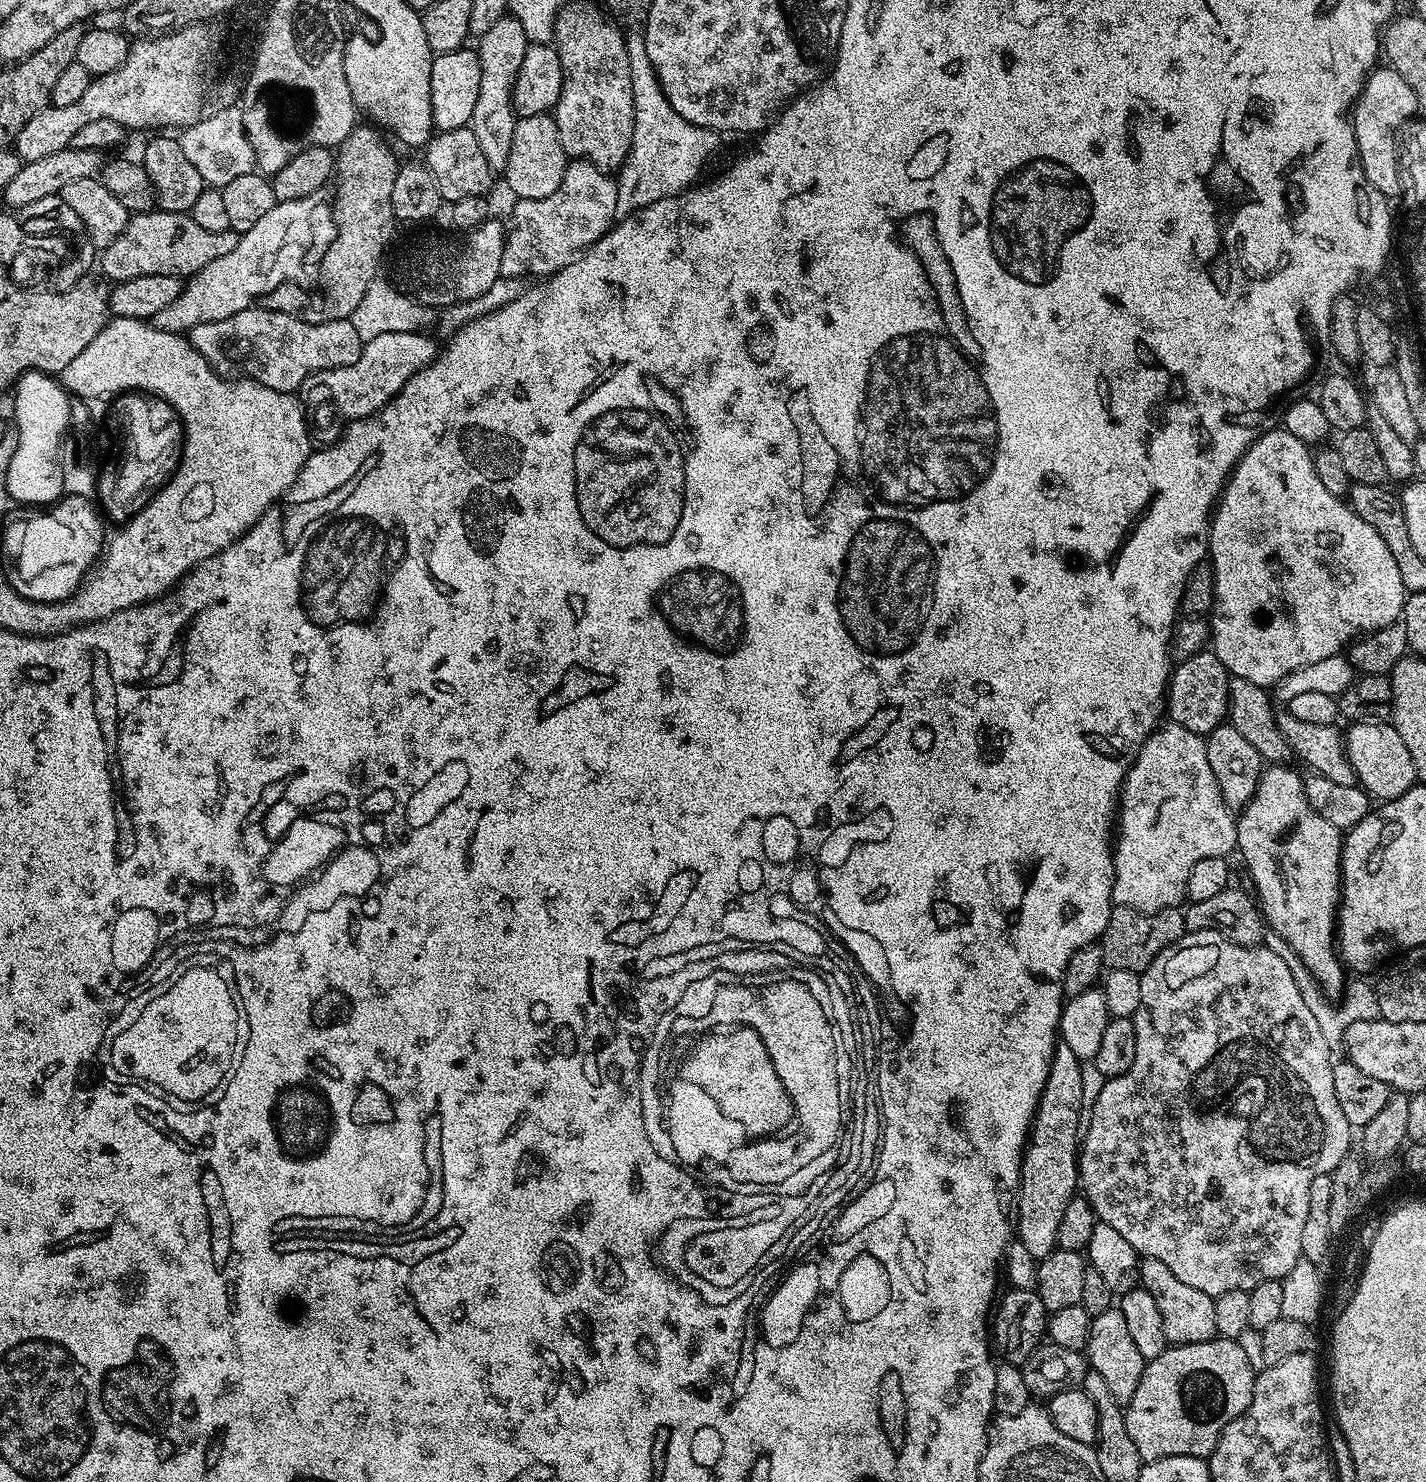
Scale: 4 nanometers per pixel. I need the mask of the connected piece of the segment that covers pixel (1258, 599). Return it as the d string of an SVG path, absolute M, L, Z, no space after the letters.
M1283 430L1277 432L1264 432L1255 437L1252 443L1248 445L1248 449L1244 452L1243 458L1237 462L1224 485L1224 490L1220 494L1220 499L1216 501L1216 507L1210 517L1208 531L1206 533L1206 556L1210 561L1212 570L1212 610L1210 613L1210 650L1222 662L1222 666L1226 666L1226 670L1235 678L1246 678L1250 682L1254 682L1259 688L1268 690L1281 680L1286 674L1290 674L1295 668L1302 666L1310 666L1310 662L1322 662L1322 658L1330 658L1337 655L1341 650L1347 649L1361 634L1376 632L1380 628L1385 628L1391 624L1397 623L1401 619L1404 611L1404 602L1406 593L1402 586L1402 577L1398 574L1398 566L1394 563L1390 550L1386 550L1386 542L1382 542L1382 538L1378 538L1378 530L1374 530L1374 526L1370 526L1370 522L1362 522L1362 518L1358 518L1358 514L1350 507L1341 497L1330 494L1330 490L1326 490L1326 486L1322 486L1322 481L1318 479L1316 467L1312 461L1313 453L1310 451L1309 445L1304 441L1294 438L1294 434Z

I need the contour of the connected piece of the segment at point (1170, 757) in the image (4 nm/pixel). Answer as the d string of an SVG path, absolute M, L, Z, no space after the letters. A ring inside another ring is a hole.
M1164 722L1157 727L1151 736L1140 748L1128 776L1124 780L1124 786L1120 789L1120 803L1118 805L1118 827L1114 832L1114 886L1112 887L1112 903L1122 908L1133 908L1139 912L1157 912L1163 908L1174 908L1185 903L1188 895L1188 883L1190 882L1190 870L1194 870L1197 862L1202 858L1227 857L1228 851L1236 848L1236 821L1233 809L1226 806L1222 798L1222 790L1218 790L1218 778L1214 778L1214 770L1210 770L1210 758L1208 751L1204 749L1205 737L1186 730L1186 726L1178 726L1171 722Z

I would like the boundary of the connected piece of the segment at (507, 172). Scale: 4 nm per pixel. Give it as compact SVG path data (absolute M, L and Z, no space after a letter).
M551 115L521 116L514 126L514 142L510 142L510 158L504 168L503 179L508 179L508 188L513 197L521 200L546 198L558 190L564 177L566 157L558 138L558 126Z

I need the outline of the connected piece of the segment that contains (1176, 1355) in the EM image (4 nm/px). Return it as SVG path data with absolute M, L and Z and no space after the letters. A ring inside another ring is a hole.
M1213 1338L1206 1342L1198 1342L1197 1344L1177 1344L1165 1348L1162 1354L1158 1354L1158 1358L1147 1361L1144 1365L1144 1373L1138 1382L1138 1390L1134 1390L1134 1398L1130 1398L1130 1402L1124 1408L1124 1417L1126 1418L1126 1431L1130 1433L1130 1438L1134 1442L1138 1454L1144 1461L1161 1460L1167 1456L1198 1456L1207 1458L1212 1455L1214 1446L1218 1446L1218 1438L1222 1438L1222 1430L1226 1430L1226 1426L1230 1422L1234 1422L1234 1418L1238 1418L1250 1406L1252 1401L1252 1391L1254 1390L1254 1382L1256 1381L1256 1372L1252 1368L1252 1360L1248 1357L1248 1352L1240 1344L1235 1344L1232 1340L1220 1340L1221 1338Z

